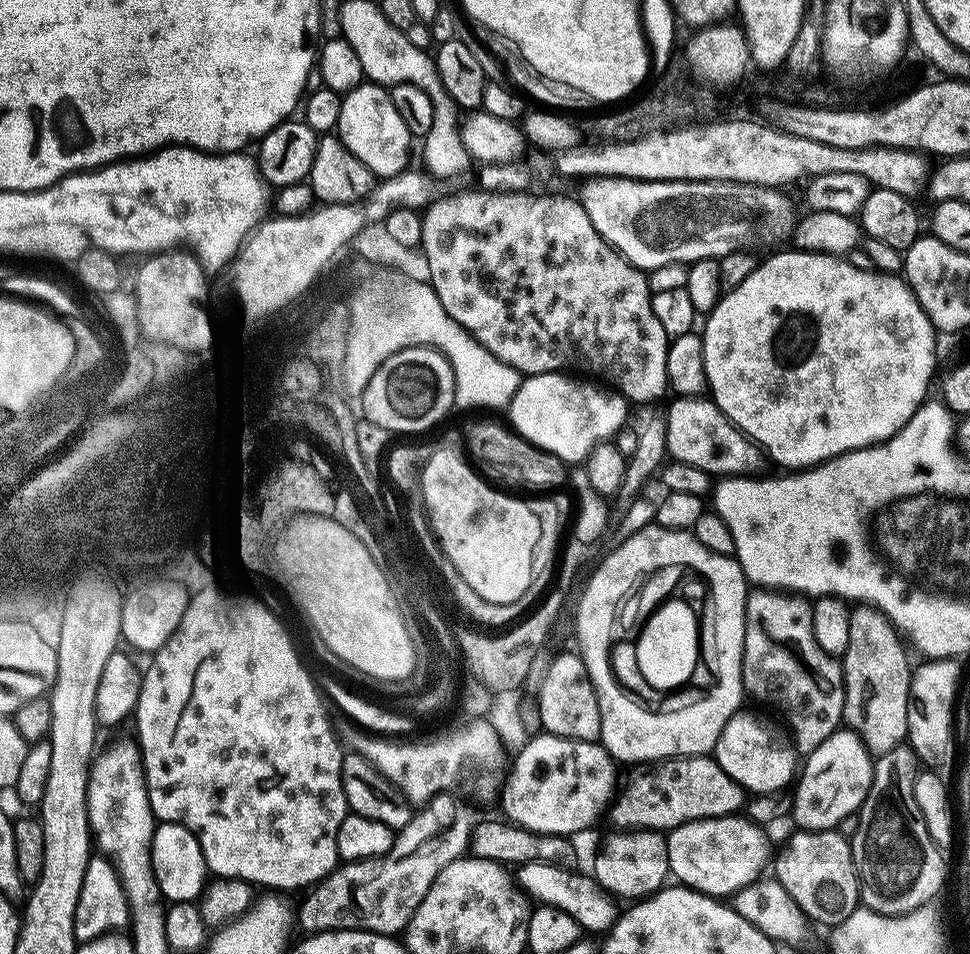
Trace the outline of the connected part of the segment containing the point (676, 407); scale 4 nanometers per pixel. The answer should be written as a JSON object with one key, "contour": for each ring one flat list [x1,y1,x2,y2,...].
{"contour":[[676,396,673,401,673,404,668,408,668,414,663,417,666,426,667,455,671,457,671,459,677,460,678,462,686,462,690,466,698,466,698,470,706,470,716,478,727,478,729,476,738,476,741,474,752,474,759,469,756,467,760,464,760,456,762,460,761,449,757,447,757,445,753,444,752,441,749,440,748,437,745,436,744,433,732,423,732,421,726,418,726,414,713,402,713,400,710,398,701,398,700,396]]}

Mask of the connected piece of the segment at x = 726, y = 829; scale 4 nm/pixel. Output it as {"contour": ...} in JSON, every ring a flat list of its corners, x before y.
{"contour":[[719,816,686,822,667,833,668,870,681,885,703,896,732,898,738,890,761,879,764,863,769,863,768,840,759,823,742,816]]}

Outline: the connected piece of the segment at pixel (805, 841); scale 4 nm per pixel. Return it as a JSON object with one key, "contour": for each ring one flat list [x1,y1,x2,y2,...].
{"contour":[[807,830,793,831,793,836,784,844,780,853,775,853,775,879,786,890,790,898,800,907,809,921,817,920,820,924,835,926,849,916,860,904,860,877,856,874,856,867,852,861,852,846,849,837,840,835,839,831,809,832]]}

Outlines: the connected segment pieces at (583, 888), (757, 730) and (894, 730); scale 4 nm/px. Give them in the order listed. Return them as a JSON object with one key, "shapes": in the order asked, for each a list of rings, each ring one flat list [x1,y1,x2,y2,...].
{"shapes":[[[542,862,519,865,515,872,517,880,515,883,522,889,525,897,533,901,536,899,537,905,549,904,558,910,566,910,566,914,573,916,585,933,602,932,604,934,615,926,618,919,618,907,615,906,617,903,591,875,583,876,583,871,571,872,565,868]],[[747,710,738,711,729,718,714,749,714,758,722,766,722,770,726,770,726,774,730,774,730,778,734,778,734,782,738,782,748,794,772,794,768,792,780,792,788,783,791,785,798,772,796,756,798,757,798,749,791,739,785,738,784,741,780,741,778,737,771,736,767,726]],[[856,606,848,613,850,642,842,657,844,720,859,733,873,757,894,752,908,739,908,699,913,665,904,653,905,641,877,608]]]}

